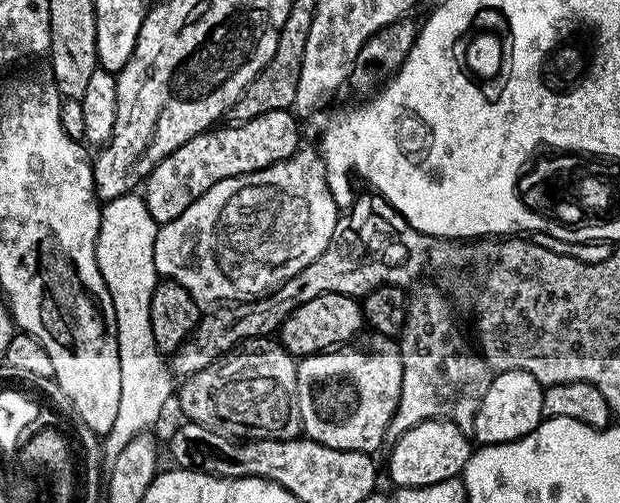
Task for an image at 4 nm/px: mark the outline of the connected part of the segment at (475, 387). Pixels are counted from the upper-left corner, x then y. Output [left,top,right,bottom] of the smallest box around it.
[386,293,493,442]

